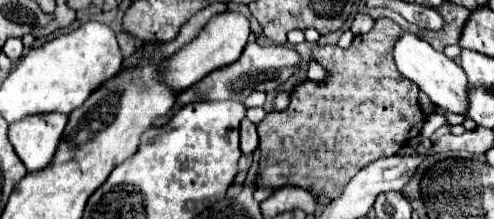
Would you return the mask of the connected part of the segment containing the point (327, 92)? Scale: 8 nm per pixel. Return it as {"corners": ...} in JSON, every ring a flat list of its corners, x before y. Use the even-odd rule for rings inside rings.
{"corners":[[376,19,372,31,366,35,356,35,348,49,338,45,314,45,312,57,326,69,326,81,300,81,290,93,290,107,280,113,268,113,258,123,258,189,264,187,276,191,280,187,294,185,310,191,314,199,332,201,360,169,380,157,396,155,404,143,420,133,424,121,418,107,420,90,416,84,400,75,392,59,392,43,400,31,402,27,394,21]]}

